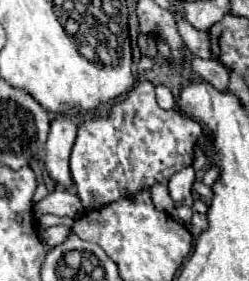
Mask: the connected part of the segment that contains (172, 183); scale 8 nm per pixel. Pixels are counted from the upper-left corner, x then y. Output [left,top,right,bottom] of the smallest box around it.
[169,166,195,202]

